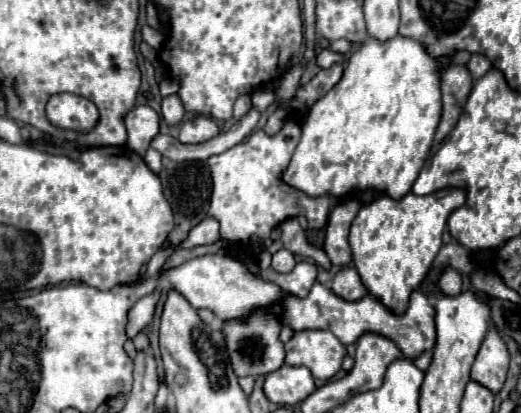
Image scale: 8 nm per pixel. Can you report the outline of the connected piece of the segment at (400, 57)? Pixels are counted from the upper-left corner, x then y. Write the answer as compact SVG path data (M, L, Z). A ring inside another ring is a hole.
M402 35L388 41L368 37L350 53L338 85L308 109L302 125L302 139L284 173L284 181L312 197L328 193L334 199L344 199L362 189L376 189L394 199L404 197L412 189L412 183L430 153L442 115L440 69L444 69L450 59L452 55L432 59L422 43Z

